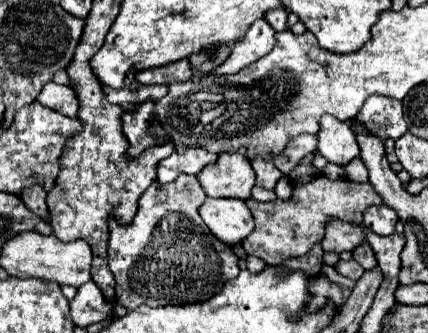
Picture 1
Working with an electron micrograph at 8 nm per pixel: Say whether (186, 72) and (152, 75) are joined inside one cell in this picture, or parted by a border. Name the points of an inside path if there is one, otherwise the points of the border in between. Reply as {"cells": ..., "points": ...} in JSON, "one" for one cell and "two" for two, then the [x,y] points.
{"cells":"one","points":[[169,72]]}

